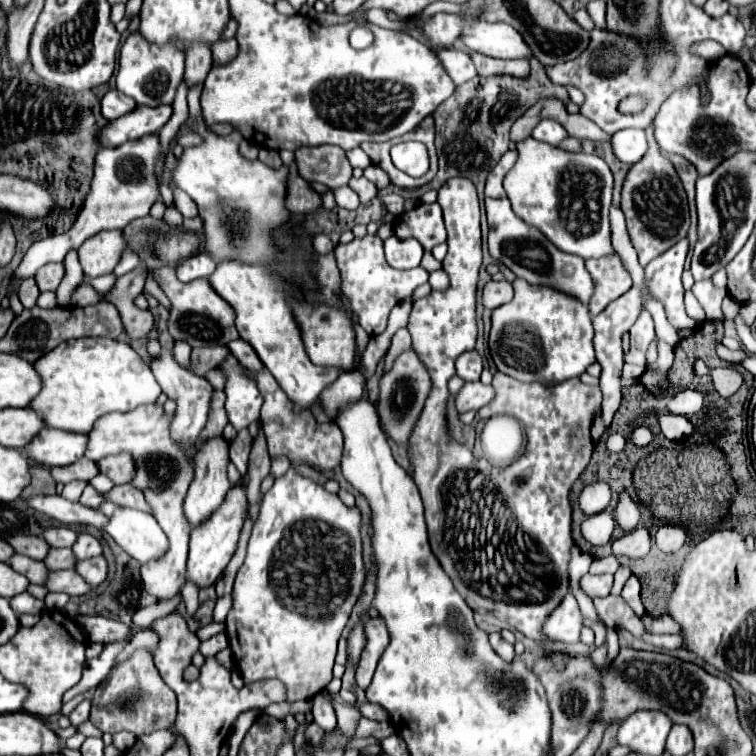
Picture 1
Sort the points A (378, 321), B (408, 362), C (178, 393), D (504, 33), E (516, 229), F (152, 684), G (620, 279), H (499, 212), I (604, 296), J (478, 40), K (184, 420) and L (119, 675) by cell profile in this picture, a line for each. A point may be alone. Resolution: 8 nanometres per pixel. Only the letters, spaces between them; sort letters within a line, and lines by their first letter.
A
B
C K
D J
E H
F L
G I

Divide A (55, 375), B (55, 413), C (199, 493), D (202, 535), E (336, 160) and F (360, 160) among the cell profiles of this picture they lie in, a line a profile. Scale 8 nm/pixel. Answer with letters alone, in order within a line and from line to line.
A B
C
D
E
F

